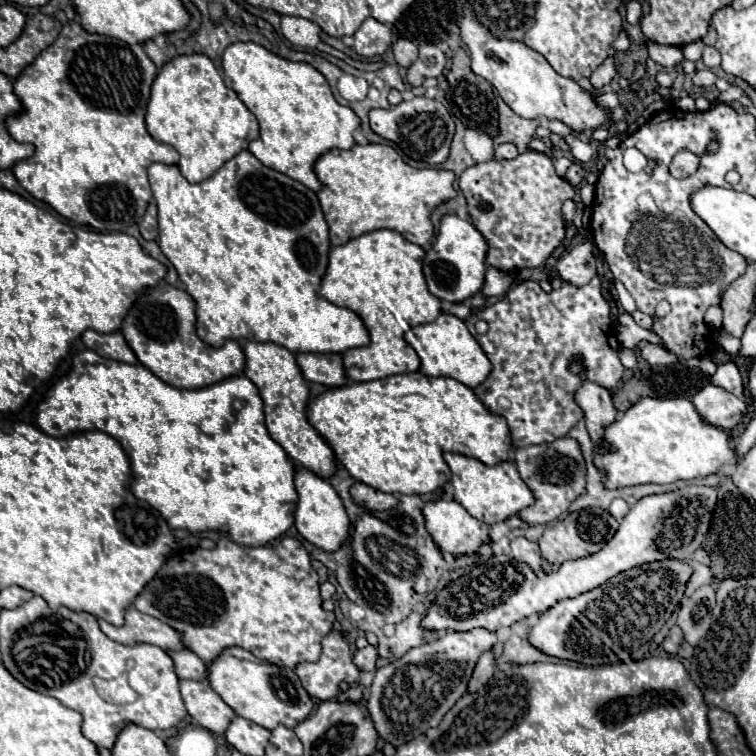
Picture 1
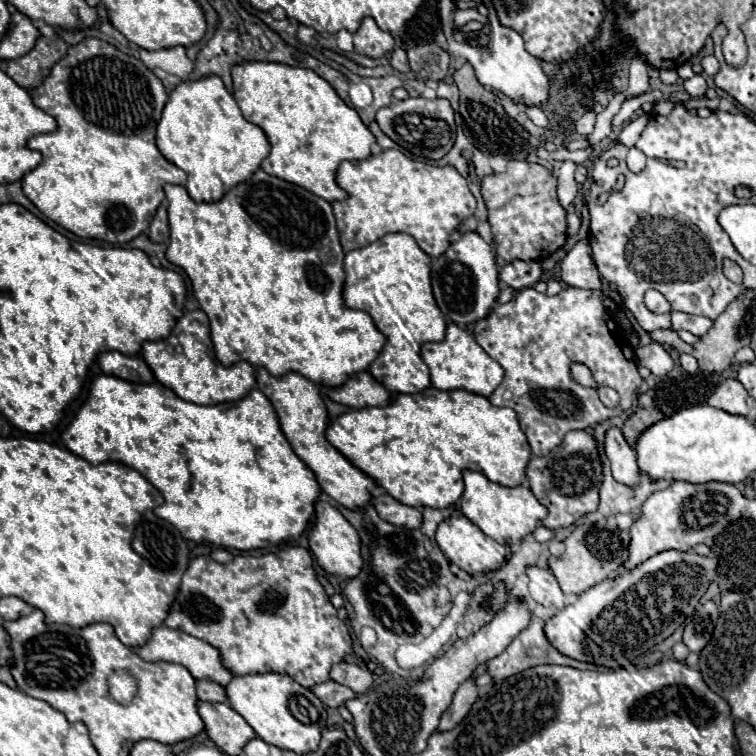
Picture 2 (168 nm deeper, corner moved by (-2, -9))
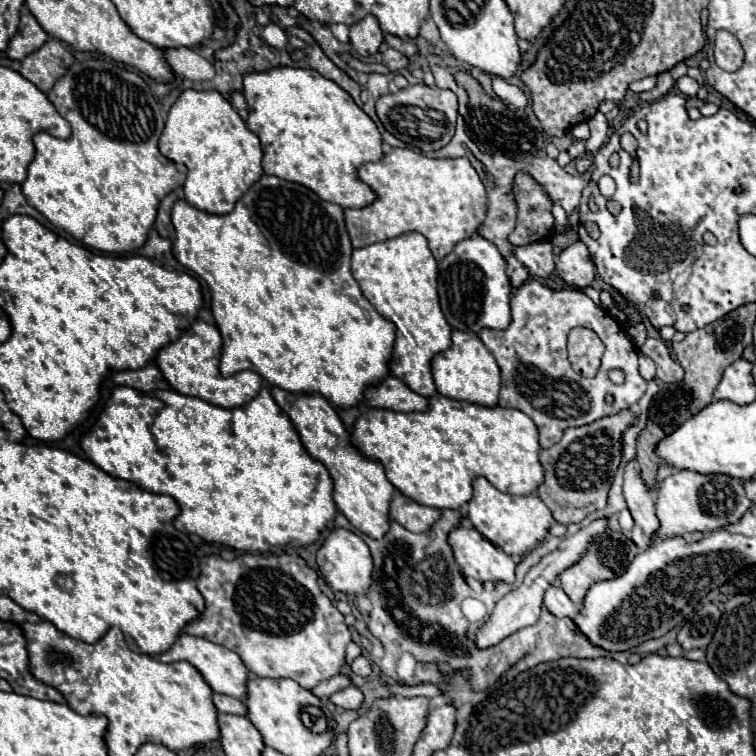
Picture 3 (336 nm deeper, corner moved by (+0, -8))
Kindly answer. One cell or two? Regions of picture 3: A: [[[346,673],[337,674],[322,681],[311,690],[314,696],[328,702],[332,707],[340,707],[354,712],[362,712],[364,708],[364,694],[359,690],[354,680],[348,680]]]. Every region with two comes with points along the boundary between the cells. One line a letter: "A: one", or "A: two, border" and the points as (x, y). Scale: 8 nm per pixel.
A: two, border (355, 683), (339, 689), (328, 701)

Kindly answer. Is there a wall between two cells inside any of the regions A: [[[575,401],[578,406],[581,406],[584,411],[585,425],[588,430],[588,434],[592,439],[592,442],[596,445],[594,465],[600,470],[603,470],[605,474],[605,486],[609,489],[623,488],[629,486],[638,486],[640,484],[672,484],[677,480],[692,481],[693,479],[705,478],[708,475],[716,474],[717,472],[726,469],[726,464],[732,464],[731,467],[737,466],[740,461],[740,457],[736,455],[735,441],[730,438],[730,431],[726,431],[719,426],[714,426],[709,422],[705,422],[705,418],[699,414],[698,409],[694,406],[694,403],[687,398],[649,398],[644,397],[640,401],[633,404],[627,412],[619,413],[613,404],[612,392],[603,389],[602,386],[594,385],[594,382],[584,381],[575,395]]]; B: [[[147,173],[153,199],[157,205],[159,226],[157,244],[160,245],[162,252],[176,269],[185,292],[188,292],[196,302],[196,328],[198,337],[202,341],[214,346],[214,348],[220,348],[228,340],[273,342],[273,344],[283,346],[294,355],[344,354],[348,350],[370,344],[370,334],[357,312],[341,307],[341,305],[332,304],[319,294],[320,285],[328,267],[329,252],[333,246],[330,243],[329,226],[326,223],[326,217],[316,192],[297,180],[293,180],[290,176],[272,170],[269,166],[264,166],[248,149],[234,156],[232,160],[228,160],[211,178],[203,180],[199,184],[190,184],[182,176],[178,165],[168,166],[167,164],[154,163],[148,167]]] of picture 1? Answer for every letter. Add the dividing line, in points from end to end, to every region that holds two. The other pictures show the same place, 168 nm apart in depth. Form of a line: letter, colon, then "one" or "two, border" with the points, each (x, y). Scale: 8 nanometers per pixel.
A: two, border (619, 413), (604, 430), (605, 441), (614, 449), (611, 450), (604, 446), (597, 448)
B: one

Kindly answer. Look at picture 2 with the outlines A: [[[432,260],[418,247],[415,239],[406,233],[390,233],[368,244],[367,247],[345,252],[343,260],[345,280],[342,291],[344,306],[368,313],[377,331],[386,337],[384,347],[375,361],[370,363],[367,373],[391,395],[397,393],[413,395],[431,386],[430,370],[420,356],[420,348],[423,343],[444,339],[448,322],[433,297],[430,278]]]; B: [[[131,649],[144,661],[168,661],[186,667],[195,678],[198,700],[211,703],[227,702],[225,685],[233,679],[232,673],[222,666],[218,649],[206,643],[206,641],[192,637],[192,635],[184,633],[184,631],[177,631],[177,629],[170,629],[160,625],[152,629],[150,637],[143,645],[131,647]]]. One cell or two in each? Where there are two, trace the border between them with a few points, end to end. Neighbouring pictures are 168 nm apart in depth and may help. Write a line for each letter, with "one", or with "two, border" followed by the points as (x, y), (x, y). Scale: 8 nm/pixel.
A: one
B: two, border (195, 679), (210, 678), (224, 686)

